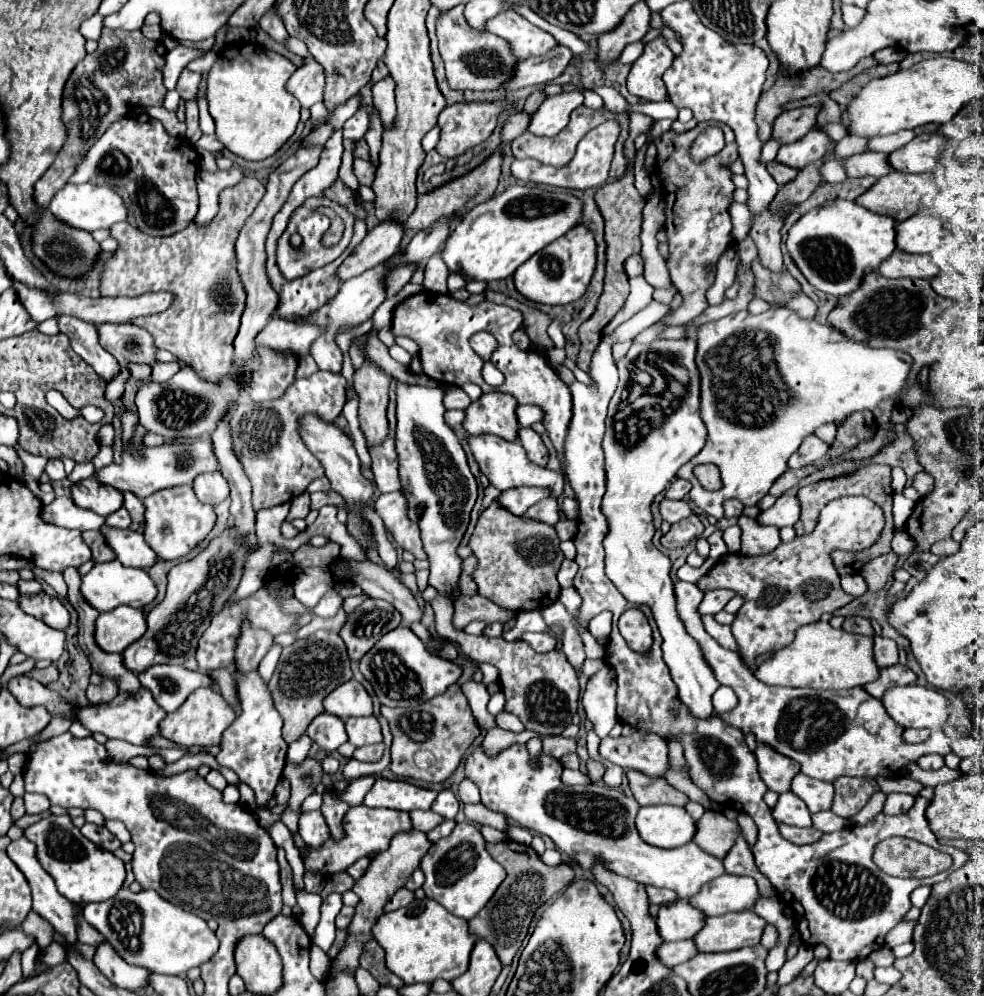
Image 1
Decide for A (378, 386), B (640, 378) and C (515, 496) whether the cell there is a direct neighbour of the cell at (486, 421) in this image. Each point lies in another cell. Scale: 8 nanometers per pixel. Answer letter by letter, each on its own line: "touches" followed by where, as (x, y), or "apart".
A: apart
B: apart
C: apart

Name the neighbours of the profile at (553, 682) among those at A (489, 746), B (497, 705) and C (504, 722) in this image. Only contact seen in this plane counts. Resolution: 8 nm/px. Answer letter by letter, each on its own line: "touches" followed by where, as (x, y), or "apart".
A: touches (533, 731)
B: touches (505, 699)
C: touches (516, 716)

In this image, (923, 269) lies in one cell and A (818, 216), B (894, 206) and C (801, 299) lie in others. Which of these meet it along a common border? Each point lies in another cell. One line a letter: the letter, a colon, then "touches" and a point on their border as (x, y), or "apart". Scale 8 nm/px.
A: touches (884, 259)
B: apart
C: apart

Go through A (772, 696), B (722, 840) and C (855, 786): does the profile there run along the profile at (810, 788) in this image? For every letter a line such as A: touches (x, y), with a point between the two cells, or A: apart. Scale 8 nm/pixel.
A: touches (815, 778)
B: apart
C: touches (833, 795)

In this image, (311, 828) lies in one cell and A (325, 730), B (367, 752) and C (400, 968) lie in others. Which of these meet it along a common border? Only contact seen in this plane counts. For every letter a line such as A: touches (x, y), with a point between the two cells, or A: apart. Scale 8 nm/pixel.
A: apart
B: apart
C: apart

